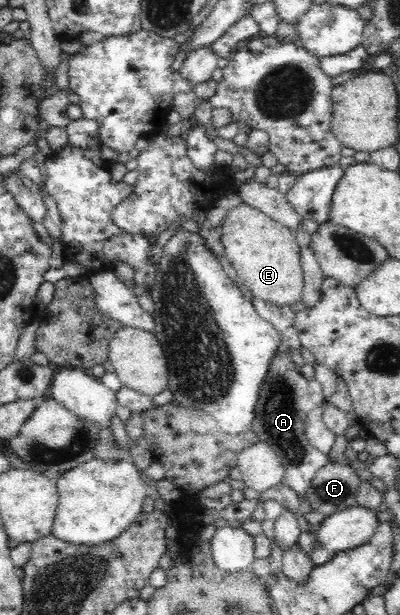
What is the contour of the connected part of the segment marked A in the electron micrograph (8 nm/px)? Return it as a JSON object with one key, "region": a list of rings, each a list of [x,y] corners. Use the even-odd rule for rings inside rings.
{"region":[[[280,349],[271,363],[270,371],[266,374],[260,390],[260,397],[255,410],[250,430],[254,431],[260,441],[267,442],[286,470],[282,484],[289,486],[298,493],[299,509],[303,514],[312,512],[312,505],[306,499],[312,480],[320,468],[328,464],[329,456],[310,444],[305,433],[305,420],[308,413],[324,404],[325,397],[319,383],[306,378],[296,366],[289,354]]]}

